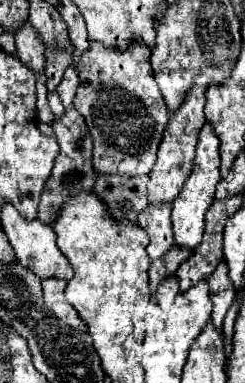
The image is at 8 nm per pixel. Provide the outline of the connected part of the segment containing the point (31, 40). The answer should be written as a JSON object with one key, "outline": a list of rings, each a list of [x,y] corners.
{"outline":[[[26,25],[26,31],[18,31],[16,39],[16,53],[18,59],[30,67],[34,73],[44,73],[46,57],[44,57],[44,47],[38,43],[38,35],[34,35],[34,29]]]}

